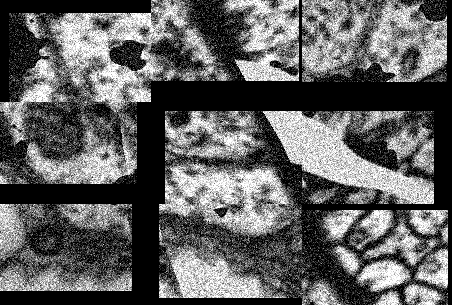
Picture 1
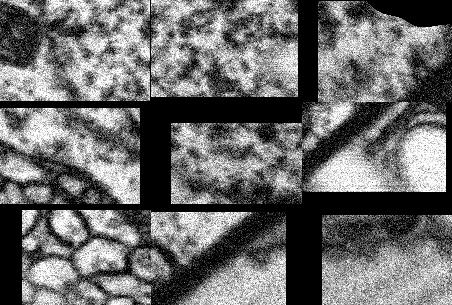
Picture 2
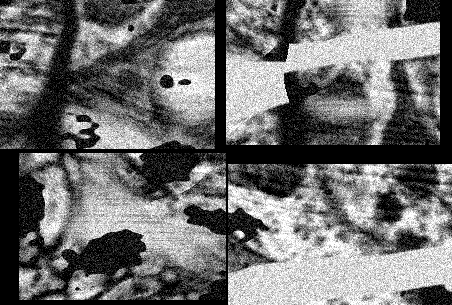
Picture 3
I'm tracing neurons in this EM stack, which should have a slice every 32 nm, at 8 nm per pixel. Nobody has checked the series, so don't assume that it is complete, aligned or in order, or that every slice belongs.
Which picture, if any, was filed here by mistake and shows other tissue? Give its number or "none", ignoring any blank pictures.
none

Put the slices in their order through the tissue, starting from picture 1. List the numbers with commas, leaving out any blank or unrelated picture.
1, 2, 3

